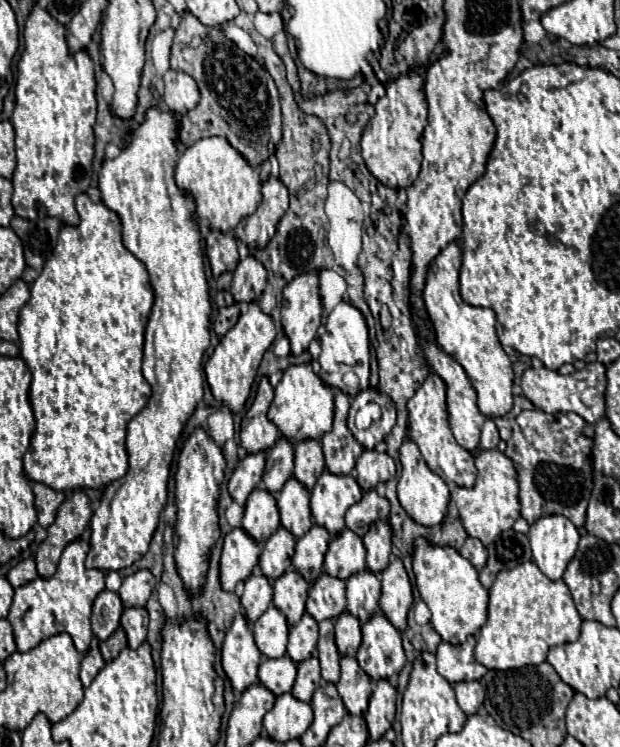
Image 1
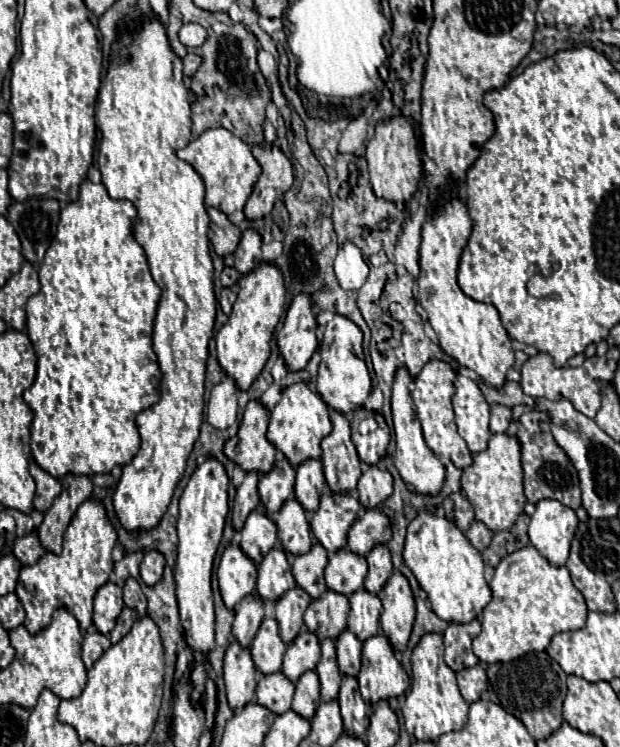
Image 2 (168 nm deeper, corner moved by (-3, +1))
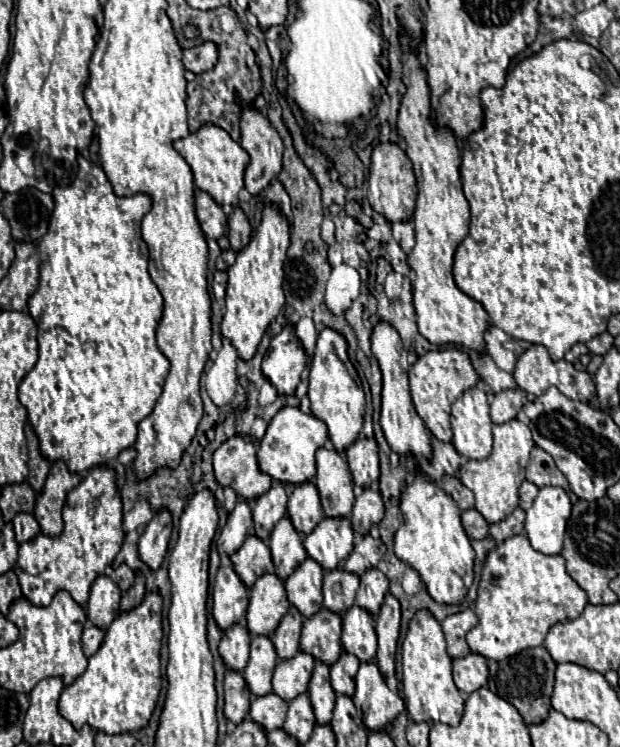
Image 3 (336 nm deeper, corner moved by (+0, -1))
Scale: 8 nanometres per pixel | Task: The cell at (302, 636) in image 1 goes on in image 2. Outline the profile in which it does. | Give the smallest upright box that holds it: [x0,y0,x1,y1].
[281,629,321,683]

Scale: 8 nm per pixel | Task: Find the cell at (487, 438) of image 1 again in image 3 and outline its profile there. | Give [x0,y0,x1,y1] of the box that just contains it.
[490,389,526,423]

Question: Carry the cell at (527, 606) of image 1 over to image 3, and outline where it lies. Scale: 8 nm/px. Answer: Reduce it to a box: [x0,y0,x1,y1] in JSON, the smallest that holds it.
[466,535,586,661]

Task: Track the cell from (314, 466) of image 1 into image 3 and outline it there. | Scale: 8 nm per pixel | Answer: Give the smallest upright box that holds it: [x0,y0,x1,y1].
[288,481,324,535]

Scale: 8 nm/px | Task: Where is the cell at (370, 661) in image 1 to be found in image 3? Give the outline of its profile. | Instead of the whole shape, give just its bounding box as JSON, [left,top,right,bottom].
[352,663,404,731]

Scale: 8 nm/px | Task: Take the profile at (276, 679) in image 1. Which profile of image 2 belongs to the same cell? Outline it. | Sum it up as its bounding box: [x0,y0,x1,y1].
[257,671,295,715]

